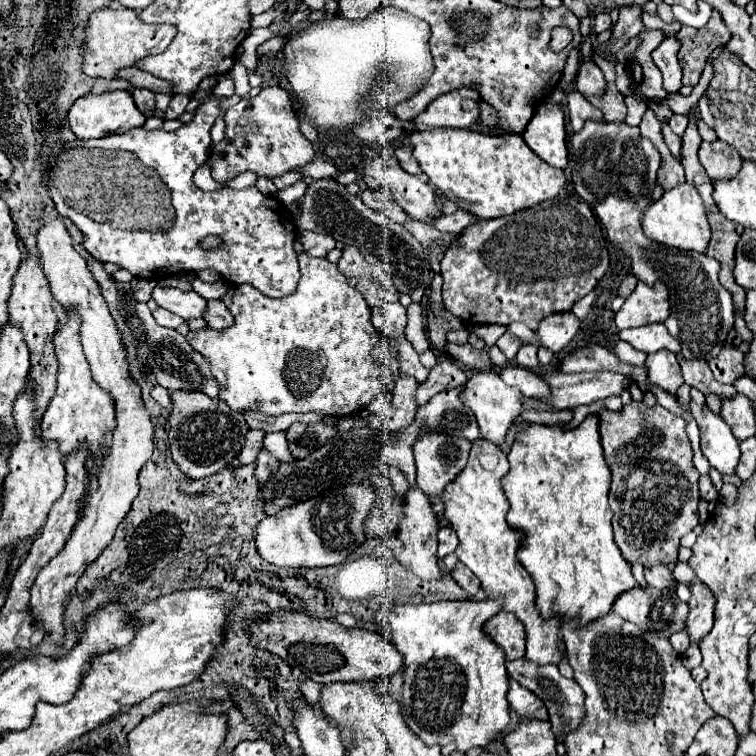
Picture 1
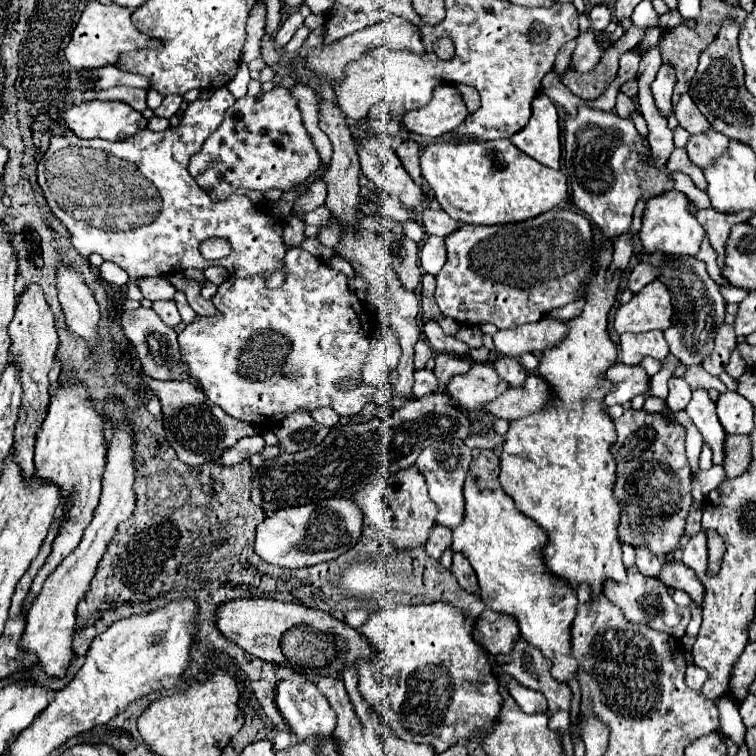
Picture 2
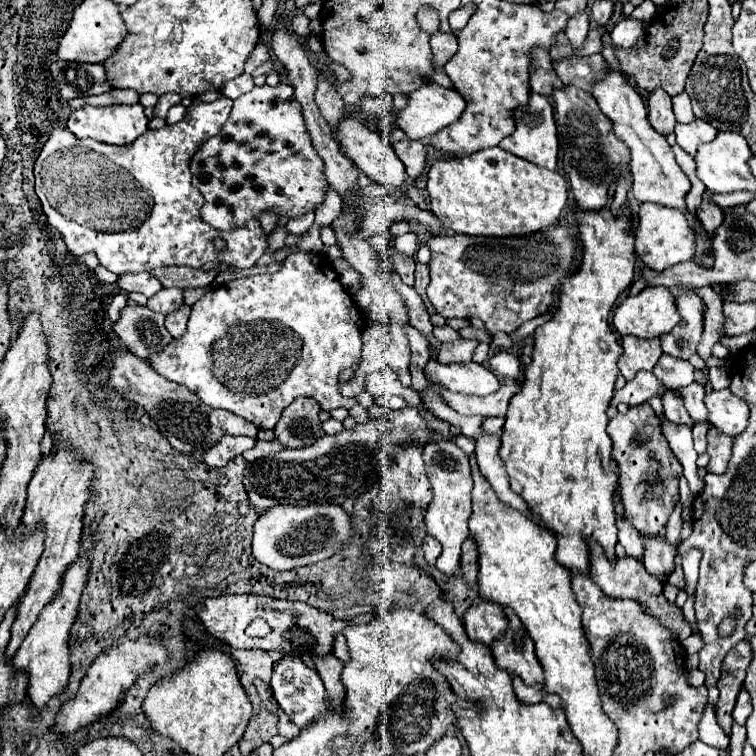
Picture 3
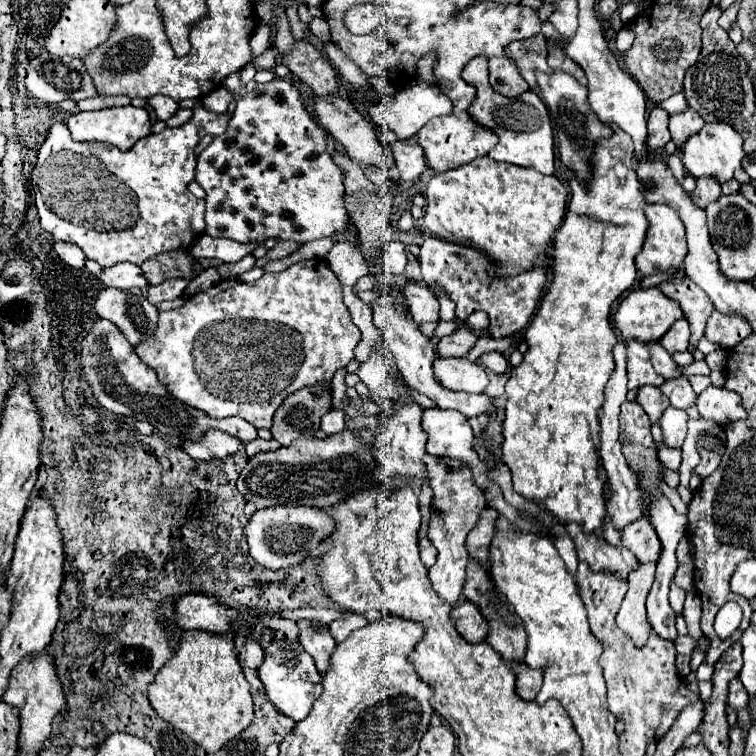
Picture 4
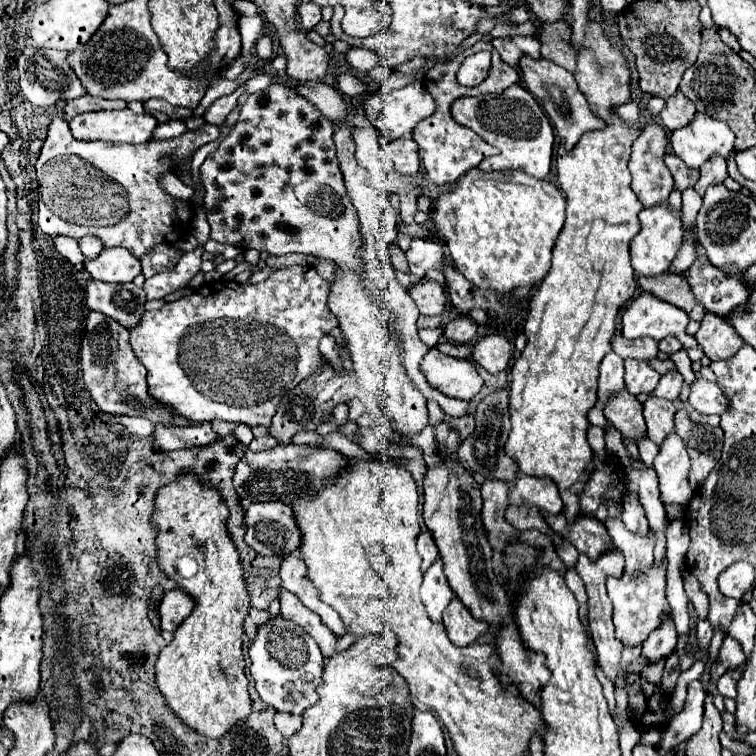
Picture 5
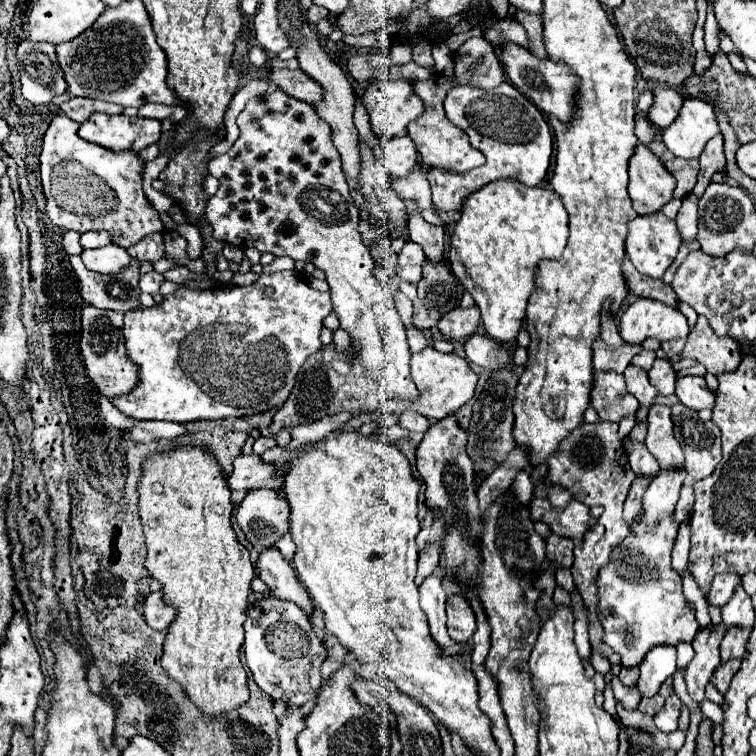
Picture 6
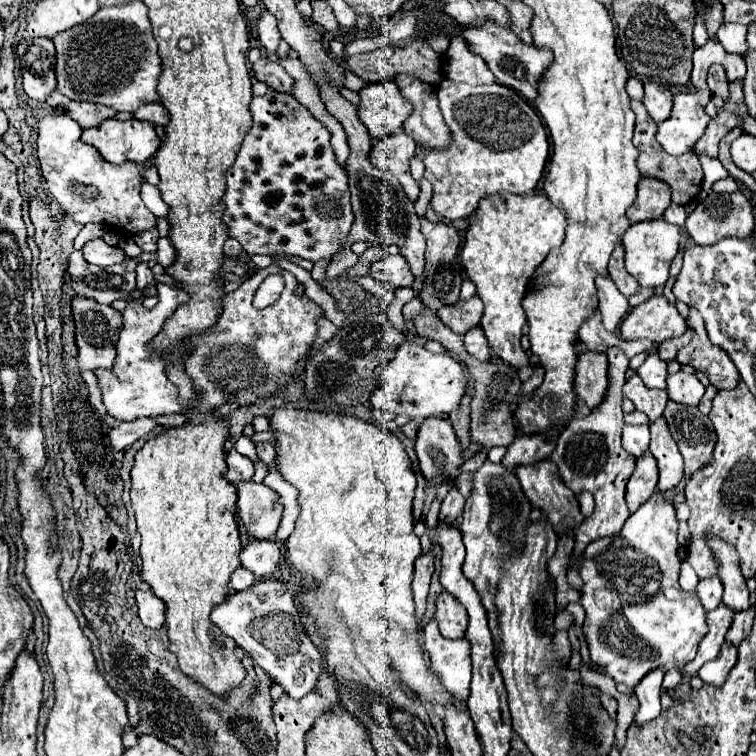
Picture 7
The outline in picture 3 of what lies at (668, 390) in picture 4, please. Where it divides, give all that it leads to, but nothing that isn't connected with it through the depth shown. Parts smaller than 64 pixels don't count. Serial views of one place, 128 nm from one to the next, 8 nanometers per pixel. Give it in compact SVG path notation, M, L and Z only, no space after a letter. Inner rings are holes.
M692 382L690 386L678 388L678 394L684 400L684 406L686 406L686 410L694 422L706 420L706 416L708 416L708 410L704 408L704 394L706 392L698 382Z

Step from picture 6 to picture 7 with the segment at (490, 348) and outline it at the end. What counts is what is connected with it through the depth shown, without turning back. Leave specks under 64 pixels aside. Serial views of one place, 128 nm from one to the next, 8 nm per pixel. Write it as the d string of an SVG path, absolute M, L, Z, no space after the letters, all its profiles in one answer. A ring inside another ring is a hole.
M474 326L472 330L468 330L464 334L464 346L466 350L478 358L478 360L490 360L490 348L488 348L488 340L484 340L484 332L480 326Z

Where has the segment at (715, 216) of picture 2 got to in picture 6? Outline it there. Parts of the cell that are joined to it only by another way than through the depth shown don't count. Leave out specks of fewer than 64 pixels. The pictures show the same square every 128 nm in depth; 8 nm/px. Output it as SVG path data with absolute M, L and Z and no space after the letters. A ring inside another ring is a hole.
M718 134L706 142L700 154L700 174L698 174L698 184L692 190L694 196L700 198L704 190L708 188L712 174L720 172L724 166L726 166L726 158L724 158L724 148L722 148L722 134Z

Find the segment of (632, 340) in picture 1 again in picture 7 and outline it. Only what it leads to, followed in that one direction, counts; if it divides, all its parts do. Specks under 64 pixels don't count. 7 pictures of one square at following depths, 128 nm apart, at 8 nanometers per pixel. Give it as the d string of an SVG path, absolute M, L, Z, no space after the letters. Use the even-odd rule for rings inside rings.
M632 376L624 384L624 396L634 402L634 408L644 412L648 416L648 424L658 420L664 412L664 406L668 402L666 390L650 390L644 386L644 382L636 376Z

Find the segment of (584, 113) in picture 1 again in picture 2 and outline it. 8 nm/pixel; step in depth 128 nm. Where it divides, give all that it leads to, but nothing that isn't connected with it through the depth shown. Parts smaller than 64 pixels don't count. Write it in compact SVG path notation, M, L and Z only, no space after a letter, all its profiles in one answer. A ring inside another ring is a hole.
M554 70L548 72L548 74L542 78L542 92L544 92L550 100L554 100L556 104L562 104L562 108L564 108L566 112L570 112L572 116L576 116L576 108L578 108L580 104L586 104L582 98L574 96L574 94L562 84L560 76L558 76ZM614 78L612 82L610 82L610 86L604 90L604 94L602 96L598 96L596 100L594 100L594 104L592 102L588 102L588 106L590 108L598 108L598 110L614 110L614 104L616 104L616 96L618 96L618 90L620 90L620 86L624 84L624 80L620 80L620 78Z

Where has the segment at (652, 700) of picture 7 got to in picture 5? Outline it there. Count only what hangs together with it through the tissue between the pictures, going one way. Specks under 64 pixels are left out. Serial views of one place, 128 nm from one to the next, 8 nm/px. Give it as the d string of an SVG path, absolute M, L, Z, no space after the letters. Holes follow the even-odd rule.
M664 624L664 628L658 628L648 636L648 640L642 644L642 656L648 664L656 664L660 660L666 660L670 654L674 654L676 648L676 630L674 624Z

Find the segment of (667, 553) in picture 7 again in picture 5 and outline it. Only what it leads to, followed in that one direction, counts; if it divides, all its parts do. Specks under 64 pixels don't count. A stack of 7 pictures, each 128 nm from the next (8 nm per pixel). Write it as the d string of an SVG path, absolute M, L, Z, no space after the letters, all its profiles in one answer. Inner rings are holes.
M676 432L668 436L668 442L662 444L660 454L654 460L654 468L658 472L658 490L662 504L680 504L690 502L694 496L694 490L688 484L688 470L690 470L690 458L684 448L684 442ZM662 560L658 566L652 564L648 570L644 570L638 576L632 576L624 572L620 578L608 578L606 580L608 596L614 604L614 628L616 638L624 646L638 646L642 644L652 630L656 630L662 622L662 616L672 616L672 608L666 600L666 560Z

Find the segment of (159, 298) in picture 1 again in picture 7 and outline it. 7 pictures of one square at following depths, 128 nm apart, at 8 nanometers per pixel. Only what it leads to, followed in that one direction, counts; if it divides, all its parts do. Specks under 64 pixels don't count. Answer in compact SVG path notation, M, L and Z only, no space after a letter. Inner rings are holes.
M96 238L96 240L86 242L84 248L82 248L82 254L84 254L86 262L98 264L98 266L112 266L112 264L118 264L118 262L124 260L124 256L126 256L120 248L108 246L102 238Z

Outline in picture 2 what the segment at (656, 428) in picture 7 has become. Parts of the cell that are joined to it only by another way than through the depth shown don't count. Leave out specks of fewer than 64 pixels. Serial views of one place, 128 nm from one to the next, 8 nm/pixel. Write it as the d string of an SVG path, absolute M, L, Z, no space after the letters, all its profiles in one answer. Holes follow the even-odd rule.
M616 364L606 372L606 378L616 384L616 392L610 392L606 396L606 406L614 406L614 404L626 404L630 402L634 396L644 394L650 376L646 374L646 370L642 366L636 368L624 368L624 364Z

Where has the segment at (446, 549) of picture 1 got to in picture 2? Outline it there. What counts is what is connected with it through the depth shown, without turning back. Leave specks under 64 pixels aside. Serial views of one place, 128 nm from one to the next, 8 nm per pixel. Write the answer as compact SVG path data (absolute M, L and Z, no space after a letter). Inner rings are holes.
M434 526L430 536L428 536L428 542L424 546L426 554L434 560L438 560L444 552L444 548L448 548L448 544L452 544L452 532L448 532L448 528L440 528L440 526Z

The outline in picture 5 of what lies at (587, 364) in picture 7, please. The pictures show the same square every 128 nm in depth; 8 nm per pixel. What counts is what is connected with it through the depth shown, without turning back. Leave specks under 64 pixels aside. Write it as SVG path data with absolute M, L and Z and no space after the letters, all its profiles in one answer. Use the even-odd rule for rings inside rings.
M628 390L614 394L604 404L604 414L606 414L606 420L610 422L610 426L620 430L624 438L638 440L638 438L646 436L642 404Z

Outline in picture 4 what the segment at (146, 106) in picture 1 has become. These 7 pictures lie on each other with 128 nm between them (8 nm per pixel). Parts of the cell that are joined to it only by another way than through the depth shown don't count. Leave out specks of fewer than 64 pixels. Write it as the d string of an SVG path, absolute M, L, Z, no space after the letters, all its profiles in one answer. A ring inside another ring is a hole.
M94 96L88 100L76 102L76 108L80 112L86 112L86 110L104 110L112 106L128 106L128 104L130 104L128 96Z

